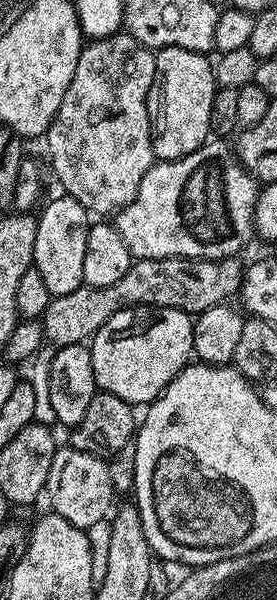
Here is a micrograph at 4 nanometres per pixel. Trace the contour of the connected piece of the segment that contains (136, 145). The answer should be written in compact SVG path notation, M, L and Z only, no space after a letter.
M117 34L106 39L99 39L97 42L87 43L83 47L79 61L76 63L76 72L72 75L72 82L68 85L67 93L64 94L64 100L60 103L59 112L55 114L54 121L51 122L51 126L44 137L46 148L50 151L50 164L54 167L54 176L62 183L61 191L67 196L76 198L76 202L80 202L80 206L84 206L87 212L95 217L106 218L111 214L117 214L121 208L132 203L140 190L144 174L148 174L148 170L156 162L154 137L150 131L150 111L146 105L146 95L149 94L151 88L155 87L158 74L154 58L155 53L153 51L146 48L136 37L129 34Z

